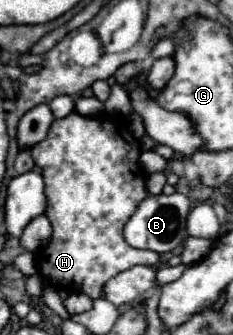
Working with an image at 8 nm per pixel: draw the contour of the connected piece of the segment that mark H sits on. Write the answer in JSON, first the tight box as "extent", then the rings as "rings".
{"extent":[30,113,160,299],"rings":[[[70,113],[62,119],[54,119],[46,139],[34,145],[30,151],[32,151],[34,163],[40,167],[40,173],[44,177],[46,199],[48,199],[46,217],[50,219],[54,229],[50,243],[42,251],[42,259],[36,259],[38,271],[44,279],[58,283],[58,289],[80,291],[96,299],[96,297],[102,297],[104,283],[114,275],[134,265],[156,267],[160,263],[158,253],[134,249],[124,241],[124,235],[122,235],[122,227],[136,211],[138,203],[148,195],[144,185],[146,173],[138,163],[140,145],[132,137],[128,123],[118,119],[80,117],[78,113]]]}

